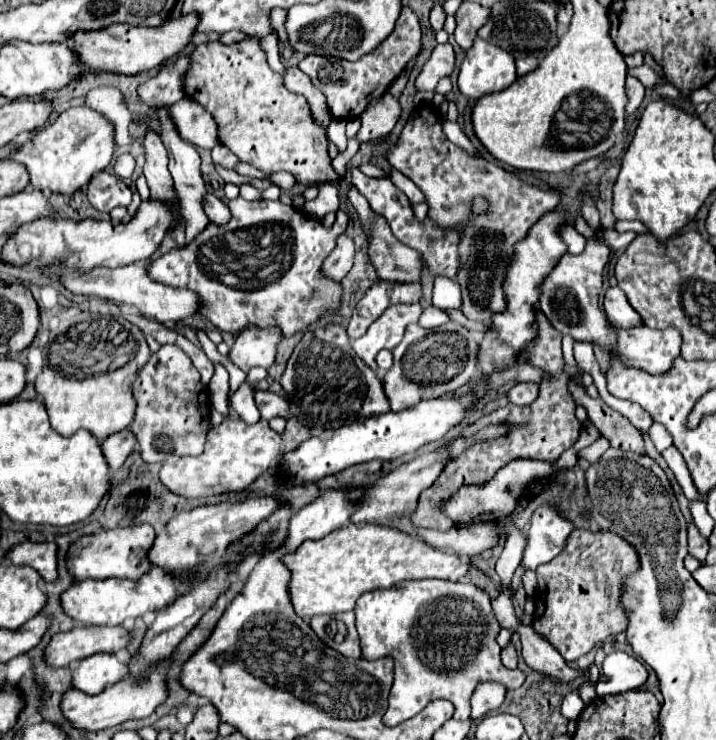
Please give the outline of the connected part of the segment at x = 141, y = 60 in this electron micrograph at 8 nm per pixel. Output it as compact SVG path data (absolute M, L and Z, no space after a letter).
M182 14L174 20L164 22L158 28L134 28L128 24L114 24L106 30L74 34L74 38L70 38L68 42L74 44L74 52L80 56L80 62L94 70L140 74L158 68L164 60L170 60L176 54L180 54L192 40L196 28L198 28L198 14Z

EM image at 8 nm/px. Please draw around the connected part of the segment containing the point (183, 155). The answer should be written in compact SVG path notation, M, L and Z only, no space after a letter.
M160 108L158 116L160 116L160 122L162 122L162 142L164 142L168 156L170 156L170 174L174 178L174 188L176 188L178 200L180 200L180 214L186 222L186 242L192 242L198 234L202 234L202 230L210 222L208 216L202 210L202 200L204 200L208 190L206 190L204 178L200 174L200 156L198 156L198 150L194 146L190 146L188 142L184 142L180 138L180 134L174 130L172 120L168 118L168 108Z

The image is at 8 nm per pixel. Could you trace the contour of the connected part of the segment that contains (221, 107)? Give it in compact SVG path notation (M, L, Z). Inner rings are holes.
M248 38L232 46L226 46L218 40L198 44L190 54L190 68L184 76L184 94L190 100L202 104L212 114L218 126L220 144L234 152L242 162L258 166L266 174L280 170L290 172L300 184L306 186L338 180L338 174L332 168L332 158L328 156L326 130L322 130L322 126L314 122L306 98L286 90L282 76L270 70L266 62L266 52L262 50L258 40Z

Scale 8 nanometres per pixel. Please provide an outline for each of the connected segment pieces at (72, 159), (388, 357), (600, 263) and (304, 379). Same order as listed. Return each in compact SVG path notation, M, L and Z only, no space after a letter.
M76 106L62 112L52 124L38 130L26 144L8 156L18 164L24 164L30 174L30 186L34 190L50 190L52 194L72 196L86 186L94 174L102 172L114 154L114 126L98 112Z
M380 350L376 356L376 364L378 364L378 374L386 374L392 366L392 352L390 350Z
M588 242L586 250L578 256L564 254L552 274L542 282L542 296L540 296L540 310L548 318L548 322L560 332L570 334L576 342L592 342L600 350L614 356L618 362L630 368L646 370L648 374L666 374L674 360L680 356L682 336L674 328L666 330L652 330L648 326L636 328L616 328L608 322L608 318L598 310L598 294L602 288L602 272L608 264L610 248L600 246L596 242Z
M324 324L324 326L314 326L312 330L304 332L304 338L298 342L294 348L286 372L280 378L280 386L284 388L288 402L290 402L290 412L294 418L298 418L306 428L340 428L344 424L350 424L358 418L368 418L374 414L384 414L390 410L390 404L386 400L386 394L382 390L382 382L370 366L366 366L356 352L350 346L350 338L346 334L346 328L340 324Z

